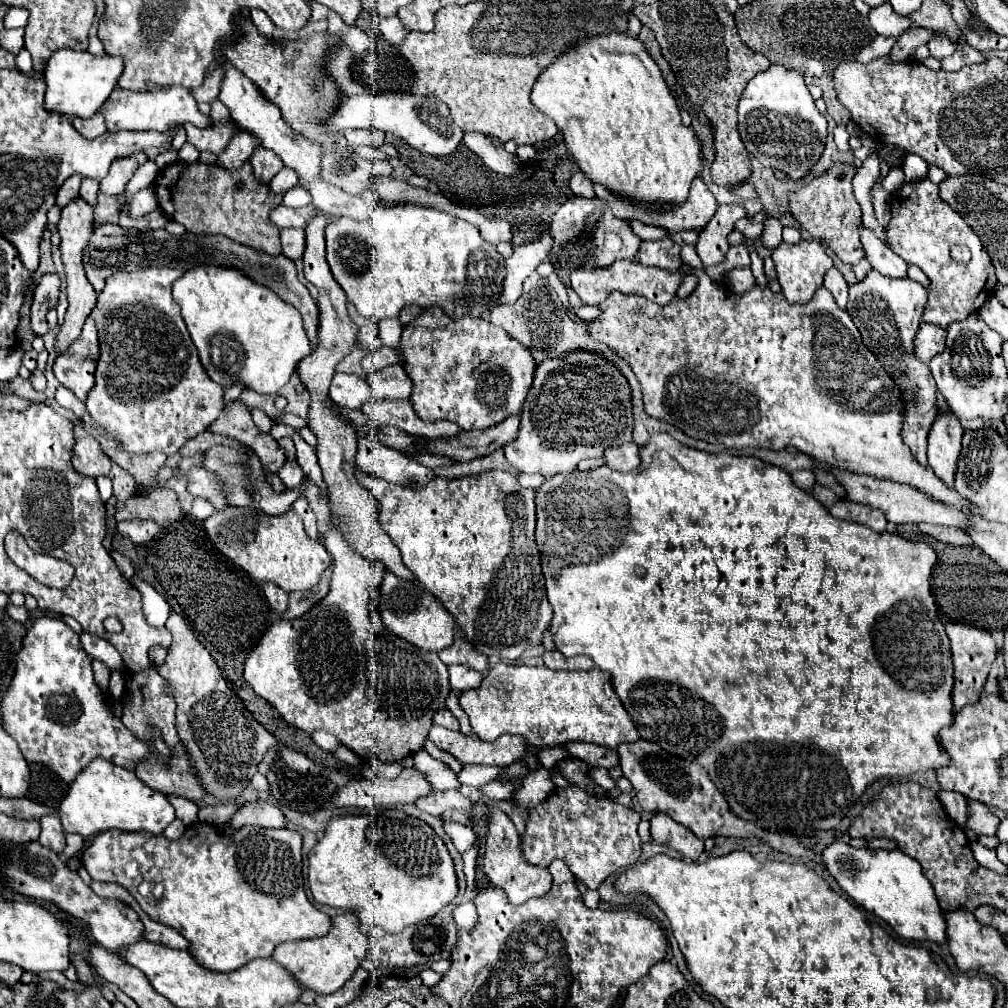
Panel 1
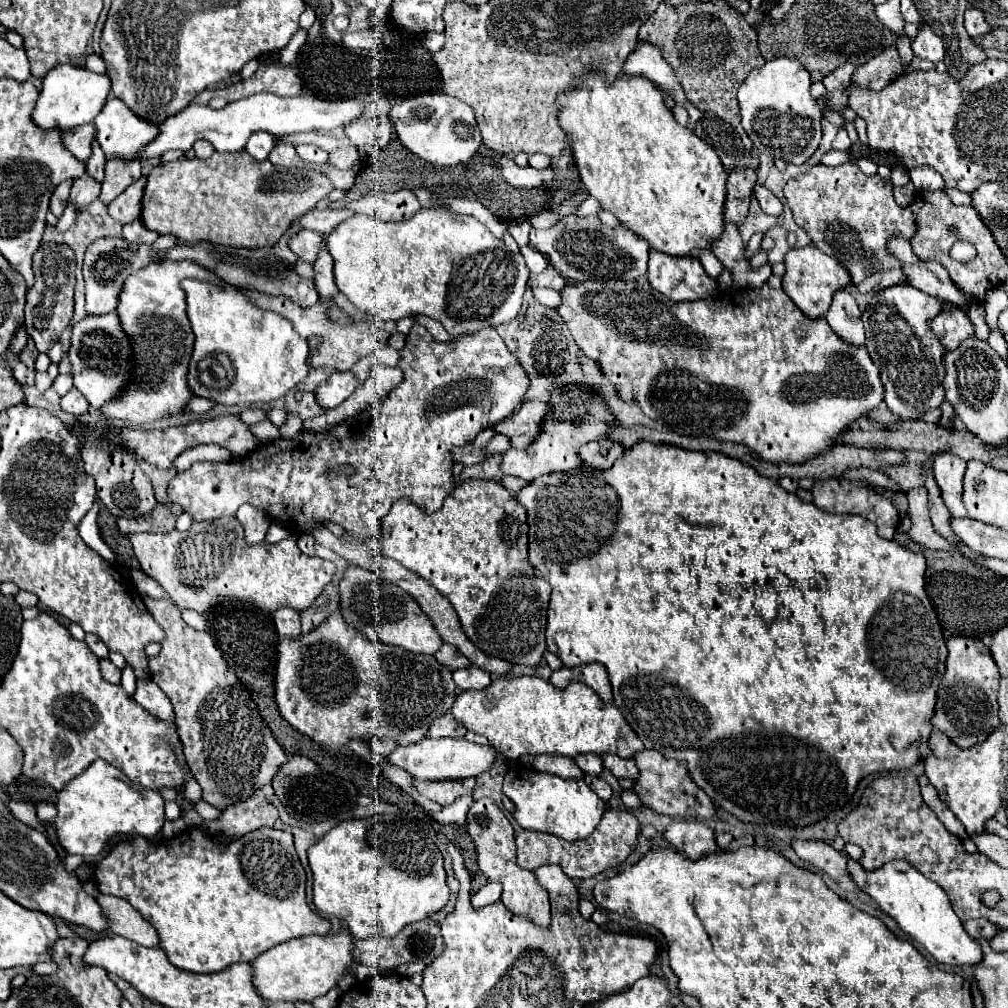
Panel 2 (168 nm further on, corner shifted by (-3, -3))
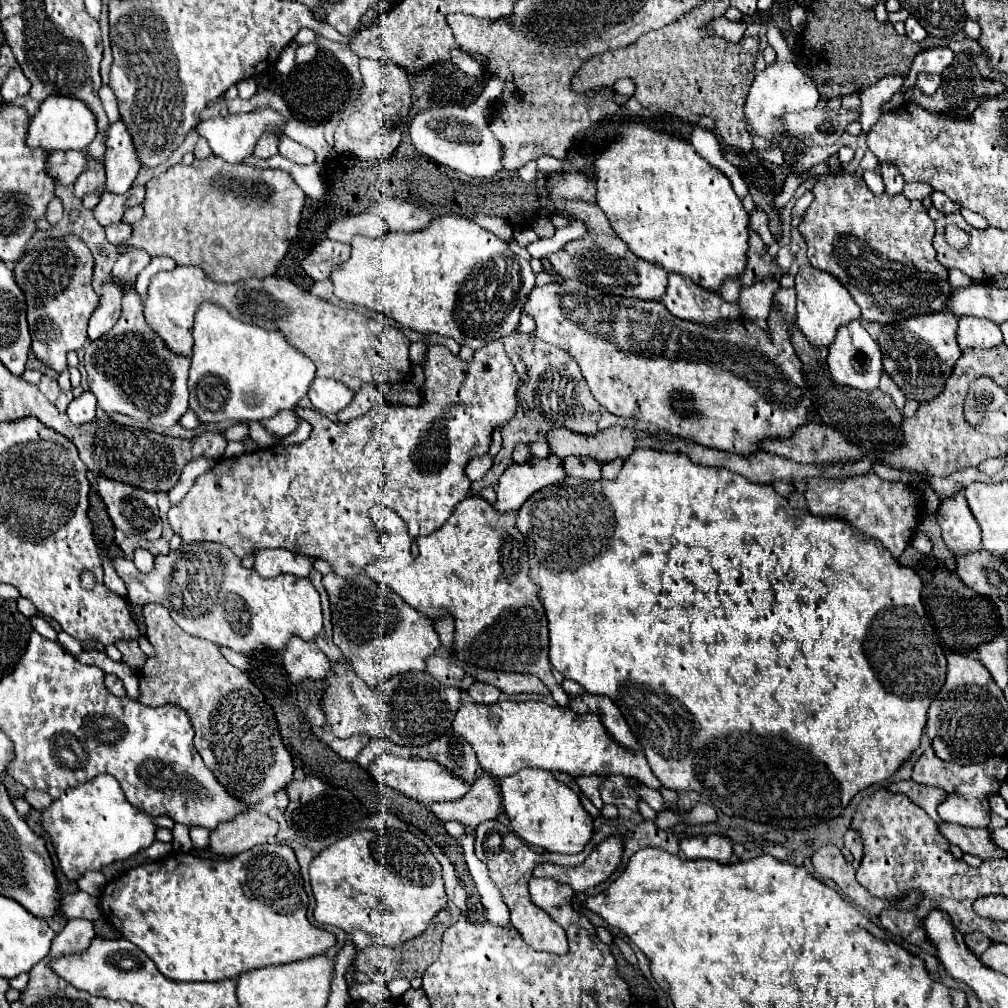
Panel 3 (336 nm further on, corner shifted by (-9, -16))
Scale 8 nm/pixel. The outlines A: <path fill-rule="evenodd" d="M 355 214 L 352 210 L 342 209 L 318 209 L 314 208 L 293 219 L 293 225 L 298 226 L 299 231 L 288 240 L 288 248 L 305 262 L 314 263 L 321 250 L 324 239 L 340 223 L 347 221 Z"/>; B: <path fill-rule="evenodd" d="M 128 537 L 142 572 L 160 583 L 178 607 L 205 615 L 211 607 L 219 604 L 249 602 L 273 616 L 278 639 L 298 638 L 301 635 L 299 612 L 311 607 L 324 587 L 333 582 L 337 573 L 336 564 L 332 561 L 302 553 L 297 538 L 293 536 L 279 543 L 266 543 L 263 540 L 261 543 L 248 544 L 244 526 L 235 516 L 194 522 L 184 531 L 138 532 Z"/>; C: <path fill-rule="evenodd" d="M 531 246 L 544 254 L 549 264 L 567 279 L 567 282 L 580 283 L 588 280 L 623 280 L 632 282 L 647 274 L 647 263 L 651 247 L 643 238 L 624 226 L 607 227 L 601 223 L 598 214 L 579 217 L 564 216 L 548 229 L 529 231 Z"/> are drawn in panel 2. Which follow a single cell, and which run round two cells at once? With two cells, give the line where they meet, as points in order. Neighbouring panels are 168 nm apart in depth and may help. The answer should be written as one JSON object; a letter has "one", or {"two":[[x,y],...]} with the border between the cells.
{"A":{"two":[[299,230],[303,228],[316,230],[324,238]]},"B":{"two":[[299,611],[291,606],[280,606],[271,614]]},"C":"one"}

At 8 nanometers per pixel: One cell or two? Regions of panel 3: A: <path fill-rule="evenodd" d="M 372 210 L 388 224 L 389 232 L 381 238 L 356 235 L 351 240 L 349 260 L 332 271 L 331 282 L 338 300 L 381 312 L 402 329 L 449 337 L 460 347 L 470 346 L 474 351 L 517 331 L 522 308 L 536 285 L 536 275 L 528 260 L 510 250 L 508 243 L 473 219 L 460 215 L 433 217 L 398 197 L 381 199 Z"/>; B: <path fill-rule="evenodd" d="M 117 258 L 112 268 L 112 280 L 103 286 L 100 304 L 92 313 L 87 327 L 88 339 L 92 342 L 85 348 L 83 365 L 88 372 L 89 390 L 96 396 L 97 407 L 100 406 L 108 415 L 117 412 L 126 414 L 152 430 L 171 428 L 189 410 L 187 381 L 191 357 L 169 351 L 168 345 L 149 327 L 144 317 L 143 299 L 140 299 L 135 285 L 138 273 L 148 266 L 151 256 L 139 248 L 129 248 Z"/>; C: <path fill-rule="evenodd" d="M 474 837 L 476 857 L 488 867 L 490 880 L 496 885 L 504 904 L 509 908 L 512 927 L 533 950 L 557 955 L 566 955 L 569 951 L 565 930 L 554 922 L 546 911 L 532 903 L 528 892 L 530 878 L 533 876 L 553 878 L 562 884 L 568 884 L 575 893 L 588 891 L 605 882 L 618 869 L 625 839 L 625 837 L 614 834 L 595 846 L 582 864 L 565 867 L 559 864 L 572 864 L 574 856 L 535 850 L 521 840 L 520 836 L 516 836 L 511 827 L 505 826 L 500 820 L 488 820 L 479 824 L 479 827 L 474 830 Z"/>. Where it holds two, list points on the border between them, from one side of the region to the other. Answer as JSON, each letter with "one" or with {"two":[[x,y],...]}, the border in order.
{"A":{"two":[[433,217],[423,228],[415,231],[389,231]]},"B":{"two":[[112,279],[122,292],[119,318],[106,333],[92,341]]},"C":{"two":[[558,864],[555,862],[539,862],[532,869],[533,875]]}}

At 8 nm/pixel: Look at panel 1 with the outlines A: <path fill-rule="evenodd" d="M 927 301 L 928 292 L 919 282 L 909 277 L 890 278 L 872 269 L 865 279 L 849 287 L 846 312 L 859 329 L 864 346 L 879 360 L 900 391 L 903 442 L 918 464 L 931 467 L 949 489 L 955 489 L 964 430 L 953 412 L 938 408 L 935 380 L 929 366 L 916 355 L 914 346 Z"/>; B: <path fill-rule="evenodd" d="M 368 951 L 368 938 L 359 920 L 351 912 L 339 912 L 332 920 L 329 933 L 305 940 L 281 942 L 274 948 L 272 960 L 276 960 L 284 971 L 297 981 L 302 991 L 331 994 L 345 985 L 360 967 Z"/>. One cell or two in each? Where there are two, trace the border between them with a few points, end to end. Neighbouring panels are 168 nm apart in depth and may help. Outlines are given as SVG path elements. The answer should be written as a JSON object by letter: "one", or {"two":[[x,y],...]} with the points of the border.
{"A":{"two":[[938,408],[927,434],[925,455],[928,466]]},"B":"one"}

